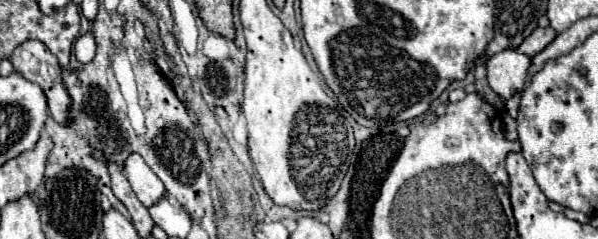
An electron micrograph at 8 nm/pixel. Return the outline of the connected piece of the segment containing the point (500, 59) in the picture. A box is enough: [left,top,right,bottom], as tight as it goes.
[487,50,531,100]

